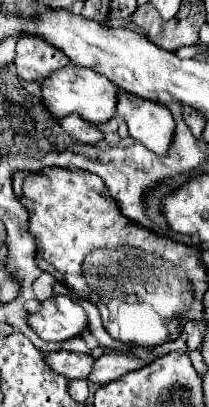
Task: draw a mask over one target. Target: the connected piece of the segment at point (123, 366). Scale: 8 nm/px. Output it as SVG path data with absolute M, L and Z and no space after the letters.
M103 354L101 358L95 360L93 370L87 376L87 380L91 380L93 384L109 384L109 382L117 380L119 376L123 376L125 372L131 372L135 368L143 368L153 358L155 356L151 356L149 360L141 360L141 358L133 358L127 354Z

